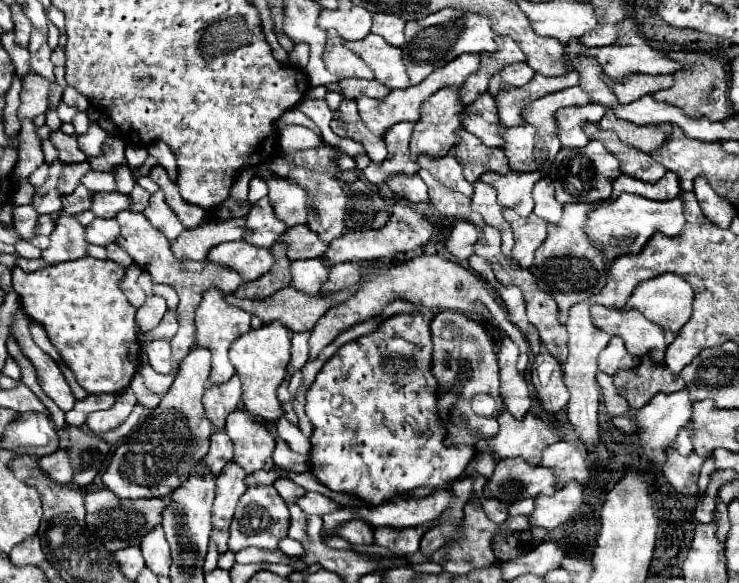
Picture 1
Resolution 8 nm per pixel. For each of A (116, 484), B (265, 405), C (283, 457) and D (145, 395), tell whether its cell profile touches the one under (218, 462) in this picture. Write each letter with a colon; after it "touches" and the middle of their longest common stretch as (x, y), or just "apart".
A: touches (209, 443)
B: apart
C: apart
D: apart

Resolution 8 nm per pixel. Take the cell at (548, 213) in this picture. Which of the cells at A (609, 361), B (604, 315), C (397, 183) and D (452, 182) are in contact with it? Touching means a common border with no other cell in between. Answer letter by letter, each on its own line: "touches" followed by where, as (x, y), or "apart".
A: apart
B: apart
C: apart
D: apart

